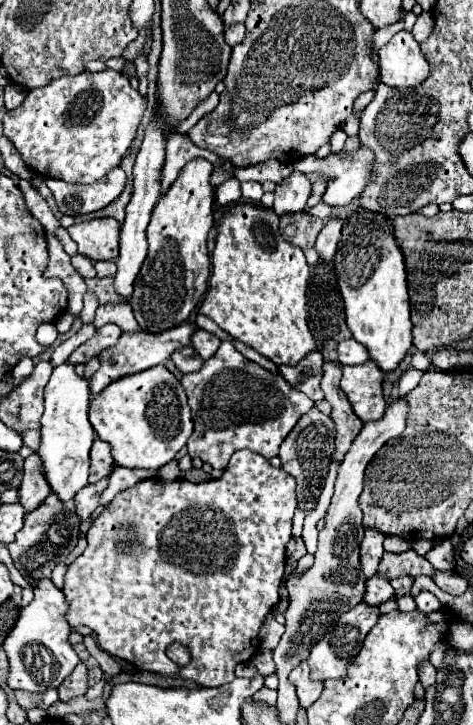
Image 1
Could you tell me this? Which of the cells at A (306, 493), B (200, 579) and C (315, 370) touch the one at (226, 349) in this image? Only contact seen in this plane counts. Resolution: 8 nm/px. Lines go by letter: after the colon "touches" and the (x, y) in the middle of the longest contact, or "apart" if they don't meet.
A: touches (292, 429)
B: touches (246, 449)
C: touches (296, 388)

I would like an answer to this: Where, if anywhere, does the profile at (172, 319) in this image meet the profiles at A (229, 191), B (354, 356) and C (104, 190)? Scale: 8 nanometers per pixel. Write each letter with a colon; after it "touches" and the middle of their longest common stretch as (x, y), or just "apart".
A: touches (215, 197)
B: apart
C: apart

